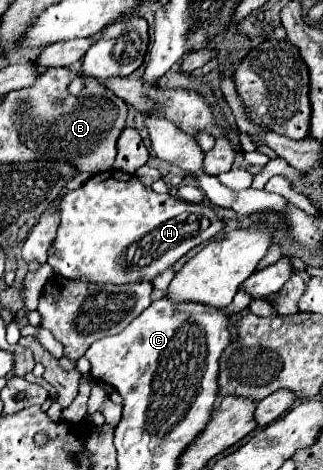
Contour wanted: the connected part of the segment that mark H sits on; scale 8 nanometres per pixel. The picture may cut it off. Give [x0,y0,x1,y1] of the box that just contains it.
[49,170,221,284]

